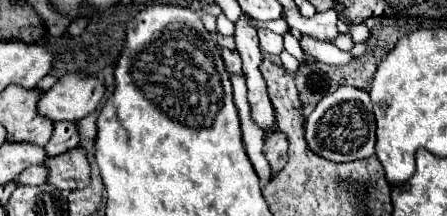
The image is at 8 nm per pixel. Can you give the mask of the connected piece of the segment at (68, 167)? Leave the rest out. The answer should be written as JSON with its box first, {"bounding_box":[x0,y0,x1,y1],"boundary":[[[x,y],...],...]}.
{"bounding_box":[45,148,89,190],"boundary":[[[79,148],[47,158],[45,166],[49,168],[47,184],[53,184],[59,190],[77,190],[89,186],[89,162],[85,152]]]}

